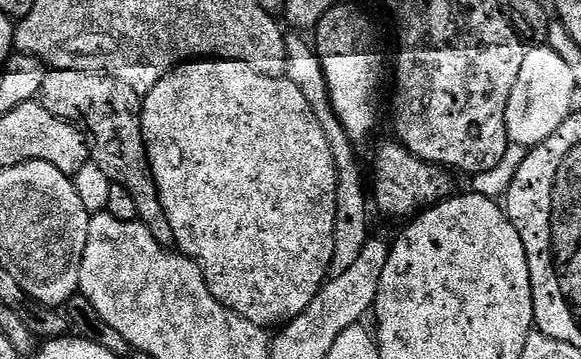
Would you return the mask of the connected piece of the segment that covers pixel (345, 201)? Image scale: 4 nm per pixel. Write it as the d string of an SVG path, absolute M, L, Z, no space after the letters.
M289 33L284 39L286 44L286 68L284 74L302 91L302 96L312 106L314 116L318 116L318 124L322 124L322 132L326 132L326 140L330 140L330 152L336 165L336 223L334 224L334 256L331 273L333 275L346 272L358 260L362 248L366 248L370 231L368 231L368 206L370 210L370 194L366 189L366 174L360 171L360 162L356 159L357 147L347 135L346 129L339 122L331 104L330 92L327 88L326 76L322 64L316 54L313 43L296 34Z

